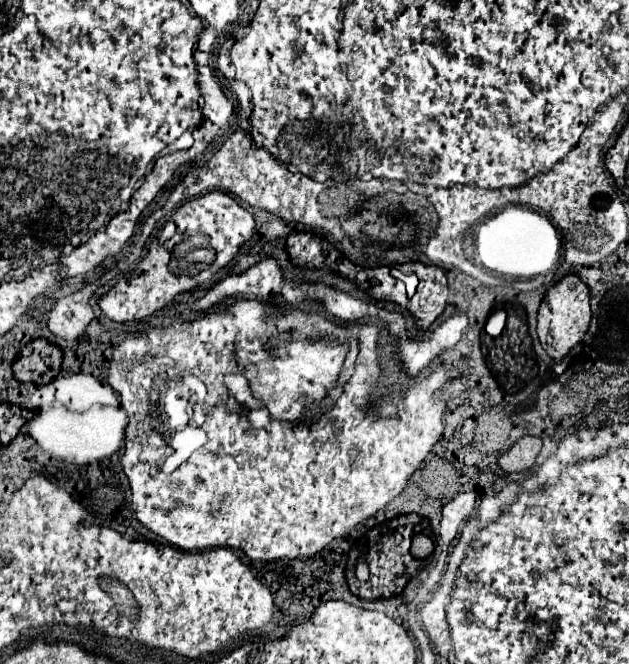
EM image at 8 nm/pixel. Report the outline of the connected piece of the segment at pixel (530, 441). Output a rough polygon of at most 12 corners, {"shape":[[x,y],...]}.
{"shape":[[522,436],[498,458],[504,472],[524,472],[534,464],[540,438]]}

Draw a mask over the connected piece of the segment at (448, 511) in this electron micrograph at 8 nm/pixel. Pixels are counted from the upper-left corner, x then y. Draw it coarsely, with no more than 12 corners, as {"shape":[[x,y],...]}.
{"shape":[[474,492],[444,504],[440,536],[450,544],[476,506]]}

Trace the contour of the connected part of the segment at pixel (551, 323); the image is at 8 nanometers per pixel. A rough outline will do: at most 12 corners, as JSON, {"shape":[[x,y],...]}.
{"shape":[[576,274],[548,288],[538,338],[562,360],[590,324],[590,290]]}

